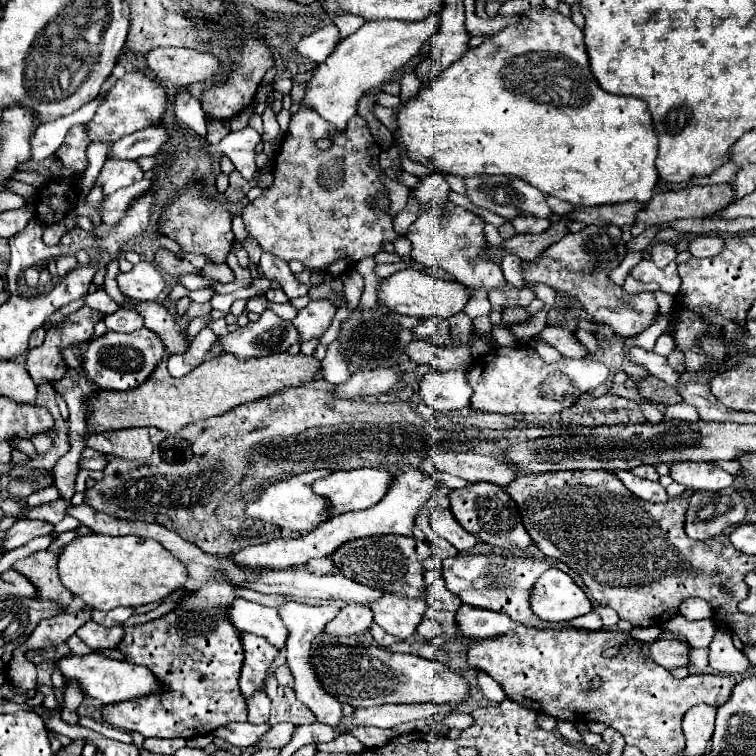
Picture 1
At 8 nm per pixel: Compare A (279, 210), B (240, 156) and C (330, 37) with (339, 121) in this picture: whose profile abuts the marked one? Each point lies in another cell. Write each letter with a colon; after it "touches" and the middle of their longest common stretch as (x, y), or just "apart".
A: touches (327, 120)
B: apart
C: touches (328, 56)

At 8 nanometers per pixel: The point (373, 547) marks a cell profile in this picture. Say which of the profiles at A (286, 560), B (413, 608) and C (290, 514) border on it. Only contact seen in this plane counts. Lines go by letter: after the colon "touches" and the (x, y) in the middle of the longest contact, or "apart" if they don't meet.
A: touches (372, 537)
B: touches (403, 596)
C: apart

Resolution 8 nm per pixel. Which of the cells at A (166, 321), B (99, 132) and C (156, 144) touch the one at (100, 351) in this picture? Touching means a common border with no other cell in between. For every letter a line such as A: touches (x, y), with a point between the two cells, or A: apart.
A: touches (157, 334)
B: apart
C: apart

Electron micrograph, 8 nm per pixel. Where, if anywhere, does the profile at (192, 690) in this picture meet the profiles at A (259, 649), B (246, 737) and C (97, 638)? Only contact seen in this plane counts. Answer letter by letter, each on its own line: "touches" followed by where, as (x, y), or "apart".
A: touches (241, 667)
B: touches (227, 724)
C: touches (121, 639)

